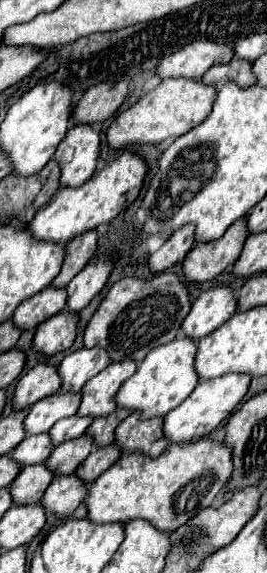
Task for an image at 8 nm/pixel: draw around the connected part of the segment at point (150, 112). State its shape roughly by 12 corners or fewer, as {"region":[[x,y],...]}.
{"region":[[163,79],[107,129],[111,149],[201,123],[217,87]]}

